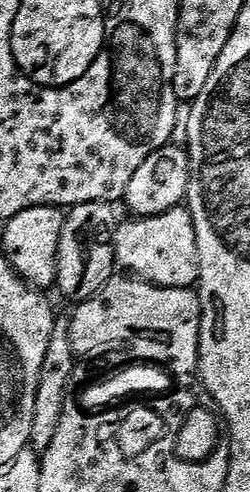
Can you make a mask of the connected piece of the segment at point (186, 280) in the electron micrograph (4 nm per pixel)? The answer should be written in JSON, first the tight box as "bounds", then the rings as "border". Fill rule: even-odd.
{"bounds":[114,205,198,288],"border":[[[179,205],[147,219],[137,217],[123,222],[114,235],[114,257],[123,272],[155,283],[157,287],[193,288],[198,281],[196,229],[185,206]],[[123,267],[123,268],[122,268]]]}

